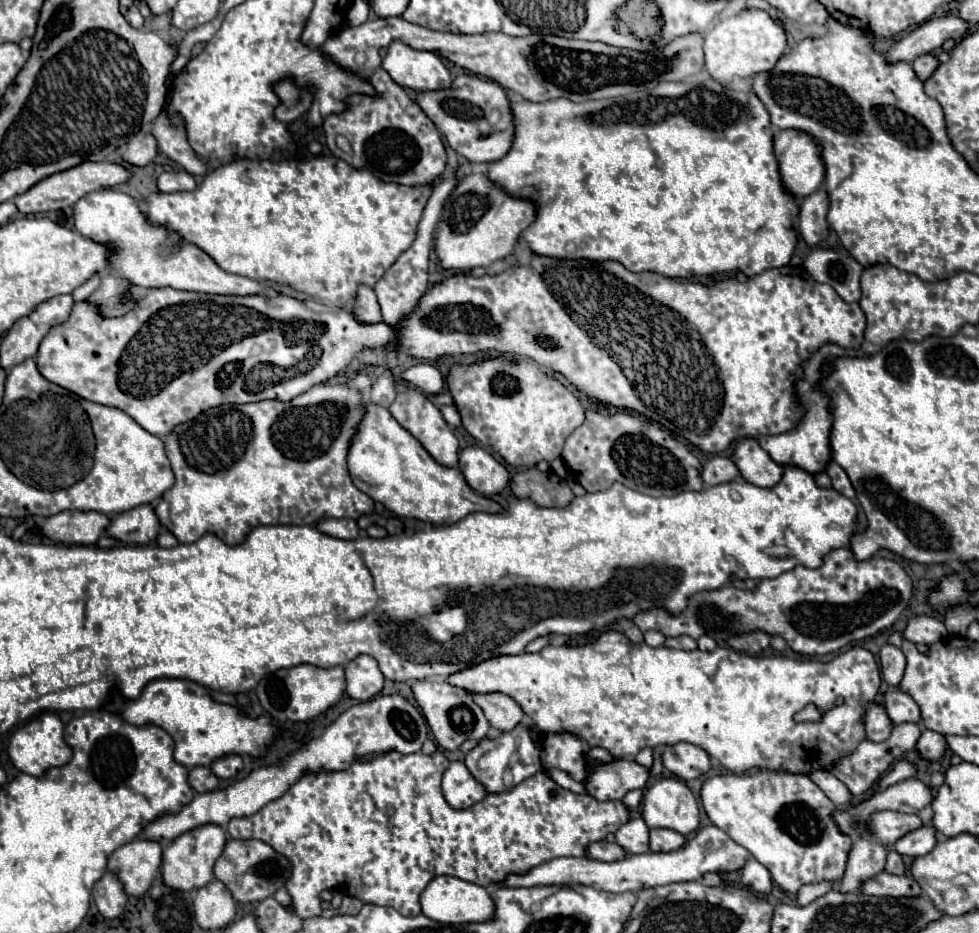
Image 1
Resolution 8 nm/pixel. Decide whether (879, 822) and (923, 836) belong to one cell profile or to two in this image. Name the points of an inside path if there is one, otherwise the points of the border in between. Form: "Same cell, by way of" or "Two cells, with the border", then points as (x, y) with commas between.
Two cells, with the border (893, 847), (898, 839), (904, 837), (906, 833), (918, 829), (925, 822)

